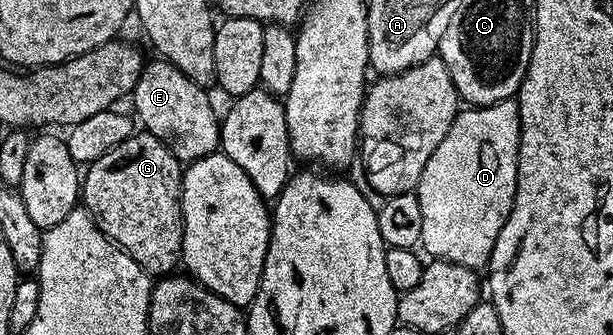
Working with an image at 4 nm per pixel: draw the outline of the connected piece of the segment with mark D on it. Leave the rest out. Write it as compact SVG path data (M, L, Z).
M518 99L502 100L484 108L467 106L460 110L441 146L437 146L429 162L425 162L425 170L419 179L417 195L421 202L422 251L427 251L428 257L436 260L448 260L476 270L486 269L497 242L497 234L501 234L501 226L505 226L515 201L518 165Z

